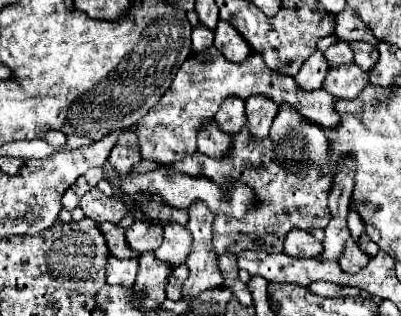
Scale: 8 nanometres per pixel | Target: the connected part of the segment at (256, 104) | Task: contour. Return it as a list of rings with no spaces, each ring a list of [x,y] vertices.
[[[262,94],[250,96],[246,100],[246,118],[250,126],[250,134],[254,138],[266,138],[272,120],[276,118],[278,104],[270,102],[270,98],[262,98]]]

